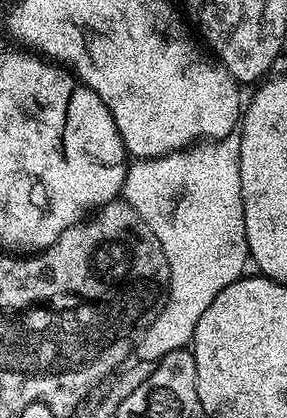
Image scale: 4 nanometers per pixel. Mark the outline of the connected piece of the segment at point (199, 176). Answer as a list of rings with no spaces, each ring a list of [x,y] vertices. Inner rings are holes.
[[[240,139],[201,142],[190,152],[174,150],[164,156],[137,158],[128,165],[123,199],[139,214],[169,267],[169,293],[157,317],[144,325],[135,344],[135,356],[155,362],[169,351],[181,350],[192,341],[203,310],[224,288],[241,279],[251,257],[243,214],[239,174]]]

